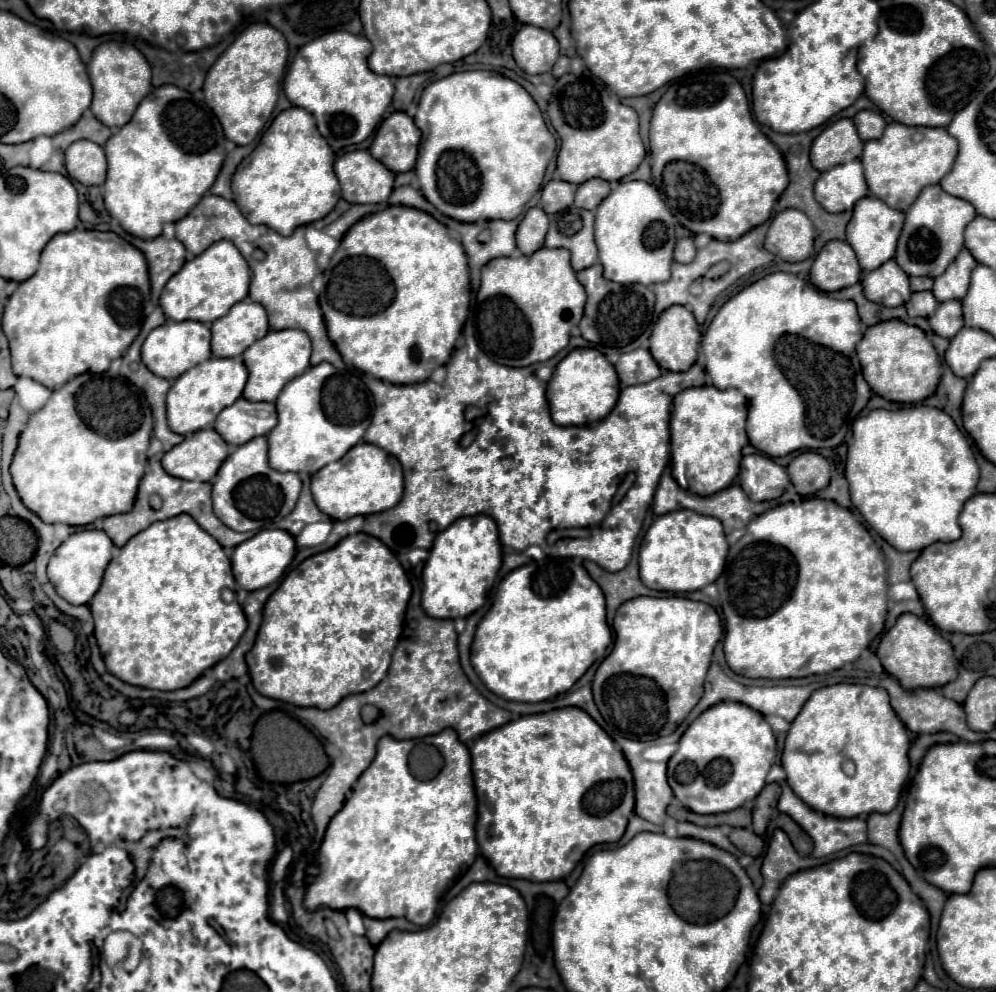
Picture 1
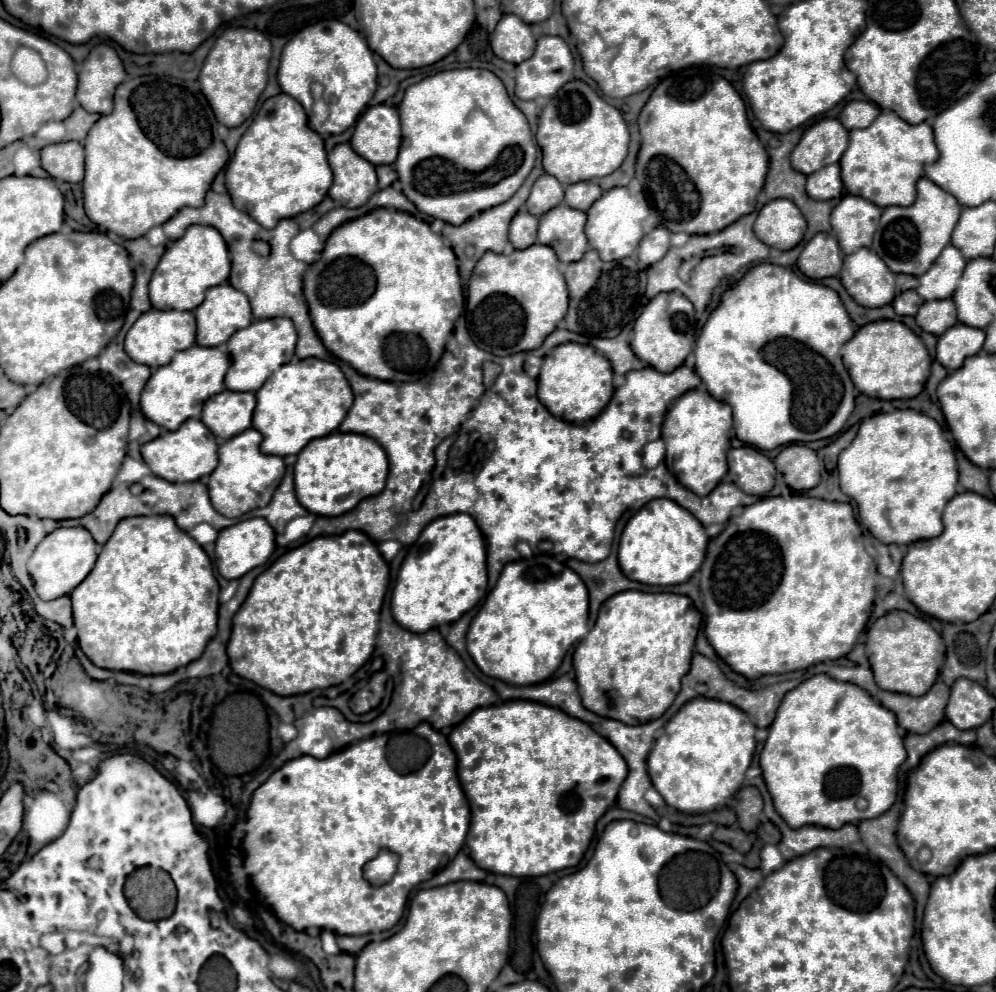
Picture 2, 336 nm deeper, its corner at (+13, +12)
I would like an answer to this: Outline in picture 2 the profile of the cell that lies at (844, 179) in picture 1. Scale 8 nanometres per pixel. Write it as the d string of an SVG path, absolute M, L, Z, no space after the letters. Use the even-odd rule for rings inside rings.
M830 164L830 166L824 166L824 168L816 170L814 174L810 174L808 182L806 182L806 192L814 200L840 198L844 192L842 180L840 180L840 166Z

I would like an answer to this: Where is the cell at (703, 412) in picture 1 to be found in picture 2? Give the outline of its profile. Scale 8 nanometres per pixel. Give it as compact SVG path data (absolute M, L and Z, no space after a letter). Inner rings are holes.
M688 390L670 406L662 424L662 440L666 445L665 464L672 474L698 496L706 496L728 470L726 452L731 447L730 440L738 440L734 410L704 390Z

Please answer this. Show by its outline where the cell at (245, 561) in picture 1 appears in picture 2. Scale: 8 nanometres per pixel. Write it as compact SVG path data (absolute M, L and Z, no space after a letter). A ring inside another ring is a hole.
M264 518L242 520L234 526L220 530L218 540L216 540L216 568L218 568L220 576L224 576L226 580L234 580L234 578L244 576L252 568L262 566L270 558L272 552L274 552L274 530L272 530L272 526Z

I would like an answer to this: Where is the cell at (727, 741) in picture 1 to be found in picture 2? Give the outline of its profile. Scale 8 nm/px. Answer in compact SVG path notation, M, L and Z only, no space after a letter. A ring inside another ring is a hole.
M704 696L686 702L664 726L664 734L648 756L648 774L654 788L668 806L680 812L714 810L724 798L740 790L756 748L754 732L756 726L748 714L734 704Z

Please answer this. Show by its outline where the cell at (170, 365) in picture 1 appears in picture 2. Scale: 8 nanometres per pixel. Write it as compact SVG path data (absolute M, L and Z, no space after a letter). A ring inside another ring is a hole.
M148 310L128 330L128 356L138 364L158 368L168 364L176 352L190 348L194 342L196 342L194 314L180 310Z

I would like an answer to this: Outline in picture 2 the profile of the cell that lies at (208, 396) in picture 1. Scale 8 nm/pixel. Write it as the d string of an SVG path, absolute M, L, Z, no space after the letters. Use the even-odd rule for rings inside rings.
M194 344L188 350L176 352L172 362L156 368L146 382L140 400L144 416L166 430L176 430L188 418L200 418L204 400L224 390L224 374L228 364L228 354L222 348L204 348Z

